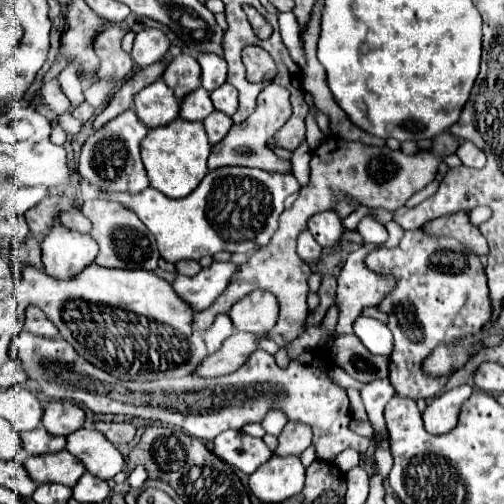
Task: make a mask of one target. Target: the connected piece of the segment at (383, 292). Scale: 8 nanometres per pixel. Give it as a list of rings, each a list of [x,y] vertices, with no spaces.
[[[358,250],[352,252],[338,276],[338,292],[336,292],[336,306],[342,312],[342,318],[336,324],[336,334],[354,334],[354,322],[362,316],[362,310],[368,306],[378,306],[388,294],[390,290],[394,290],[396,280],[394,276],[386,276],[386,274],[376,274],[372,272],[364,260],[358,260]]]

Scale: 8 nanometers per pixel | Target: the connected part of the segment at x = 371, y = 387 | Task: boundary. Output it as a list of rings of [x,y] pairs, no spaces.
[[[378,380],[378,382],[366,384],[360,390],[360,394],[362,394],[370,424],[374,429],[374,442],[379,444],[383,434],[387,431],[384,409],[386,404],[388,404],[388,400],[394,396],[394,388],[390,386],[390,382]]]

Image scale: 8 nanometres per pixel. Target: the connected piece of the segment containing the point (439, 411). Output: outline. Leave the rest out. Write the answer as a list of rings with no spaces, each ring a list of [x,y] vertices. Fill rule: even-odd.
[[[464,384],[464,386],[452,388],[446,394],[434,398],[426,406],[426,410],[422,412],[426,430],[430,434],[446,434],[446,432],[450,432],[458,422],[458,414],[460,414],[460,408],[462,408],[464,400],[468,400],[472,392],[474,392],[474,388]]]

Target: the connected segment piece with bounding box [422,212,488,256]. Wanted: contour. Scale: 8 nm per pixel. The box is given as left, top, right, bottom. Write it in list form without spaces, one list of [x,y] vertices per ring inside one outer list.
[[[456,212],[448,216],[434,218],[422,226],[424,234],[436,236],[436,238],[454,238],[460,244],[464,244],[468,250],[472,250],[478,256],[488,254],[486,238],[480,234],[478,226],[470,222],[468,212]]]

